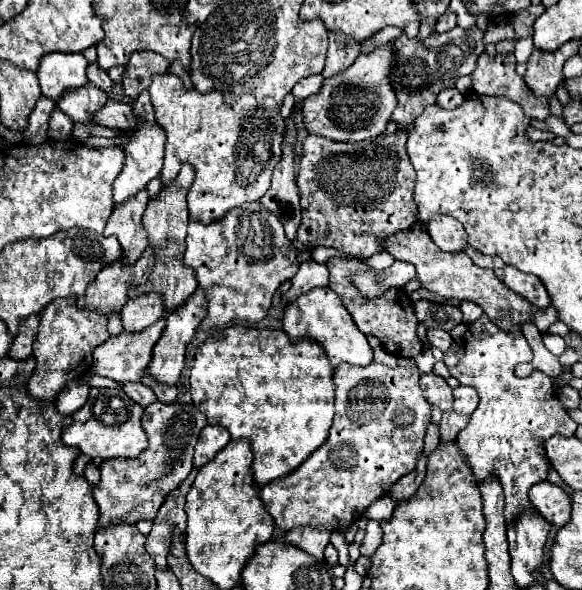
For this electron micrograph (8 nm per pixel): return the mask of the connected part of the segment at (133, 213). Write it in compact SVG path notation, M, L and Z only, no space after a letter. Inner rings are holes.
M147 190L137 192L125 204L115 206L115 210L105 226L103 234L117 236L117 240L121 244L125 266L135 264L147 248L147 232L141 224L141 216L145 212L147 202L149 202Z

